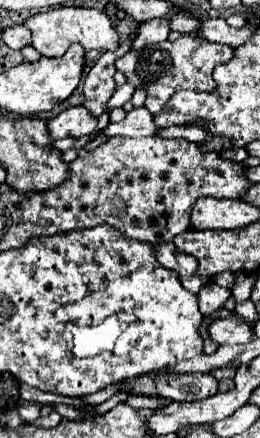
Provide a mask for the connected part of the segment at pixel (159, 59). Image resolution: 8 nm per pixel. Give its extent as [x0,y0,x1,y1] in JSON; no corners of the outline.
[116,35,233,115]

